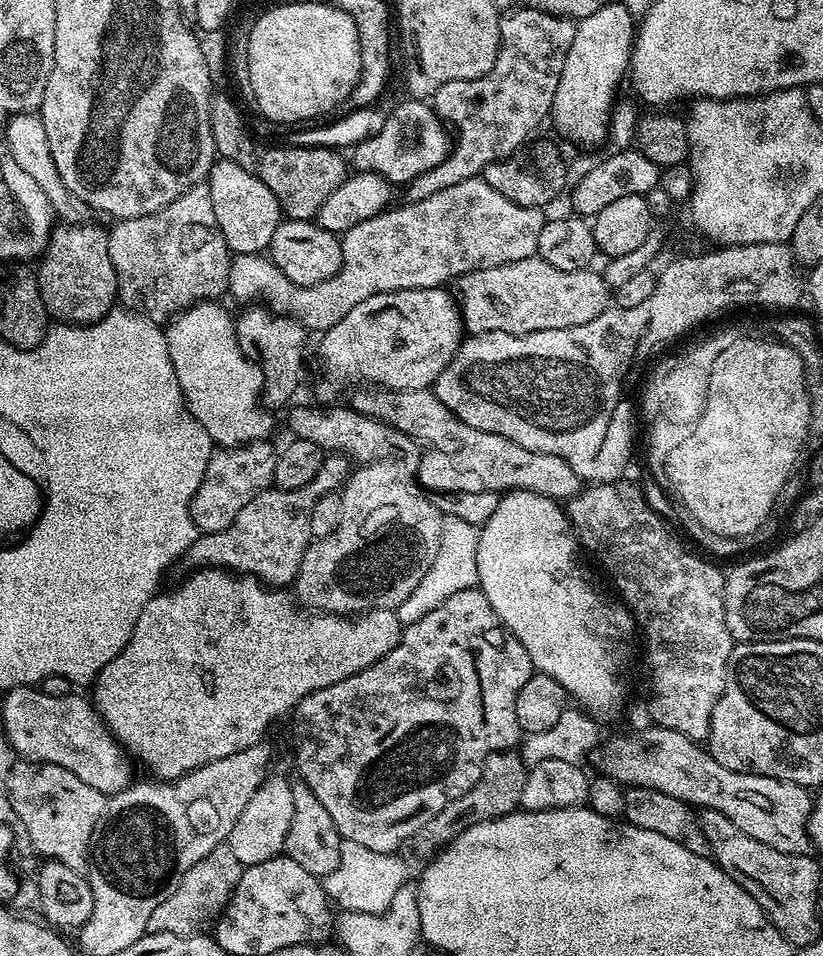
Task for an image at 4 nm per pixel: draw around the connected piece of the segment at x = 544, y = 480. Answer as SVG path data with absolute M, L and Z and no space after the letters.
M372 386L353 392L356 393L350 404L357 412L402 430L402 434L427 449L418 460L418 473L421 476L418 484L429 493L469 492L469 497L474 498L483 492L505 494L520 489L534 491L554 501L567 502L579 495L582 489L580 476L574 474L574 470L570 470L570 466L566 466L558 454L526 450L526 446L518 446L518 442L510 442L510 438L486 434L486 430L474 430L474 426L466 426L466 422L442 406L435 391L419 388L393 392Z

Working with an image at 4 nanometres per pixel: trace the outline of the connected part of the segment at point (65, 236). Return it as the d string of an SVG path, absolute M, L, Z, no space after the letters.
M60 222L55 225L48 239L48 244L44 247L43 256L39 257L38 265L35 269L36 281L38 282L38 290L42 294L42 302L46 306L49 317L53 321L59 322L61 324L93 324L98 322L105 314L107 314L112 307L117 303L118 293L116 290L116 275L114 274L114 264L110 262L110 246L108 245L108 233L102 227L99 228L98 225L92 224L93 222L85 222L83 224L69 224L67 222Z

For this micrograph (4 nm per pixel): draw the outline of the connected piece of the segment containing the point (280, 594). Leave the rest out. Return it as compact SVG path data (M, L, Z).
M200 566L177 586L173 592L167 590L152 596L146 602L146 610L138 614L138 622L134 626L134 634L130 642L122 649L112 661L97 674L91 685L90 699L97 714L104 719L106 727L112 731L120 747L128 753L129 757L141 760L155 779L160 782L179 780L185 772L192 772L196 768L206 766L210 762L218 762L230 754L244 752L250 746L261 743L268 732L268 727L275 720L291 713L302 698L309 696L314 690L322 690L326 686L334 686L334 682L342 682L362 670L366 670L374 662L378 662L394 646L398 646L402 625L397 613L391 608L371 608L369 612L359 613L355 618L348 614L309 614L298 607L293 593L288 590L277 590L257 580L255 576L237 574L222 568Z

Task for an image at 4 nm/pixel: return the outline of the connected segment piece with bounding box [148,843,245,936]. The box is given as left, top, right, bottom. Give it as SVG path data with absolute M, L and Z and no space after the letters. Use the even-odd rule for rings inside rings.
M227 843L219 844L202 862L194 862L190 870L186 870L186 878L178 882L178 890L166 898L150 914L148 931L158 934L178 934L179 936L195 936L211 929L224 913L224 907L230 902L234 890L238 886L238 878L242 878L245 865L234 858Z

